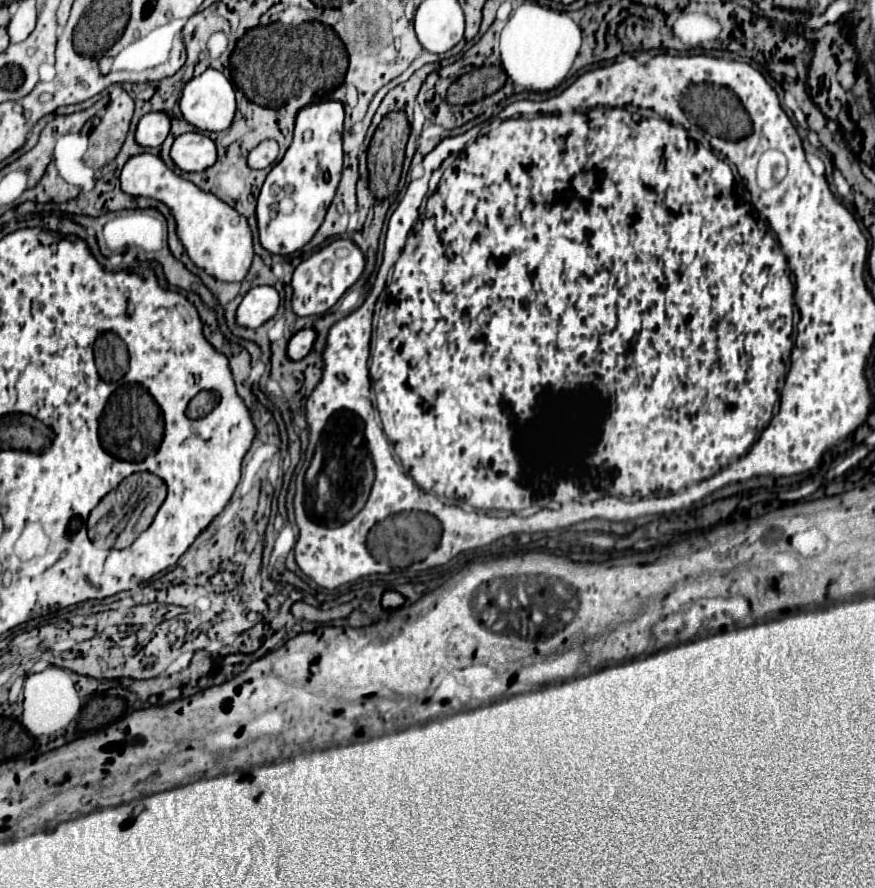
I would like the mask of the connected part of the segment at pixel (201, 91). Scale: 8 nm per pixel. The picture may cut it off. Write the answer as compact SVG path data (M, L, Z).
M208 68L204 74L192 78L180 96L180 112L188 124L202 132L220 132L226 130L232 124L234 112L236 112L236 102L234 102L234 88L226 80L226 76L218 70Z

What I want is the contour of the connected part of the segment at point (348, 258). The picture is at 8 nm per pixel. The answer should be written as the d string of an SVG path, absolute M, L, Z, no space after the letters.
M334 240L326 248L304 260L292 276L292 310L298 316L320 316L330 310L338 298L358 280L364 270L364 256L352 240Z

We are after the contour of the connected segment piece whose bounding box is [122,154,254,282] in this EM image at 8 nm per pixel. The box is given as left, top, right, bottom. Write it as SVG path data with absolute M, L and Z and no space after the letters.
M132 156L122 170L122 190L130 196L146 196L166 204L176 220L176 234L190 260L222 282L242 282L252 264L252 232L244 216L224 204L214 194L174 174L158 156Z

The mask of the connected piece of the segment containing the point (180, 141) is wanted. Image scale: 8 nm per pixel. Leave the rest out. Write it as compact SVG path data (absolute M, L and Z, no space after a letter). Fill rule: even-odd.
M188 132L174 140L170 156L180 170L202 172L216 162L216 146L204 134Z

